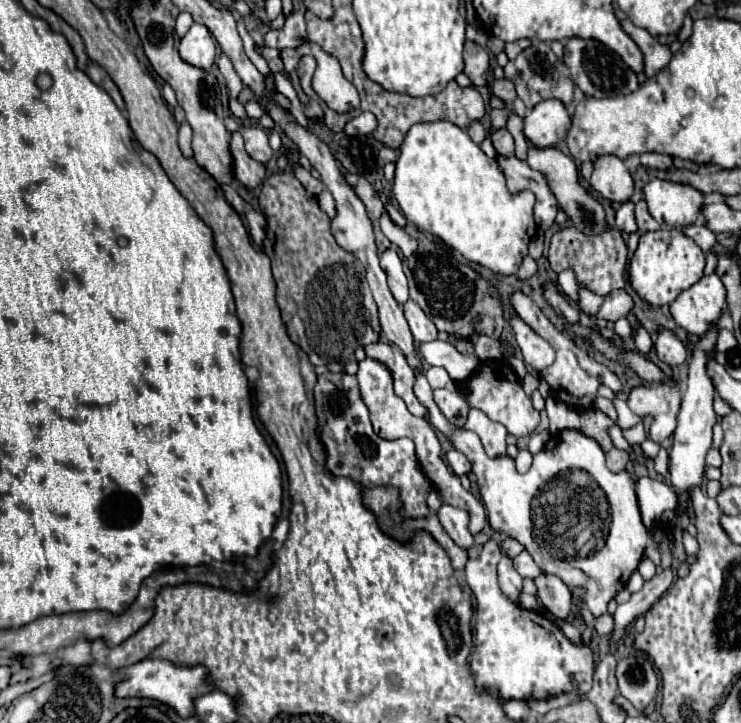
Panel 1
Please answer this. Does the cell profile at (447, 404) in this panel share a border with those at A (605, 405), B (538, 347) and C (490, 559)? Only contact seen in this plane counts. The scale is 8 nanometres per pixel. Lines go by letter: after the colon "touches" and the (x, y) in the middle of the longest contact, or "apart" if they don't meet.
A: apart
B: apart
C: apart

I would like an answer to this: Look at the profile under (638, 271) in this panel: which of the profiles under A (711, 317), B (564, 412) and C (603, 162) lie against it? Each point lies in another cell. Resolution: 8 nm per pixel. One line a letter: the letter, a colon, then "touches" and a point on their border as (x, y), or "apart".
A: touches (685, 289)
B: apart
C: apart

